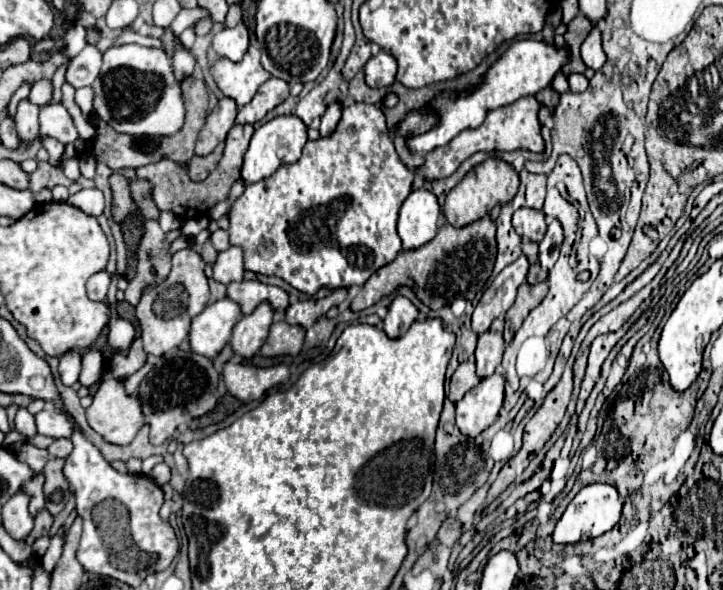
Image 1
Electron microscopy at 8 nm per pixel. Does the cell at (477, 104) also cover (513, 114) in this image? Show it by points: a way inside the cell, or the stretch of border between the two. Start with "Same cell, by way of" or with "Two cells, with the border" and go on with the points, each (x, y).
Two cells, with the border (443, 147), (452, 139), (455, 139), (462, 131), (480, 127), (491, 110), (519, 102), (520, 99), (527, 98), (530, 95), (536, 96)

